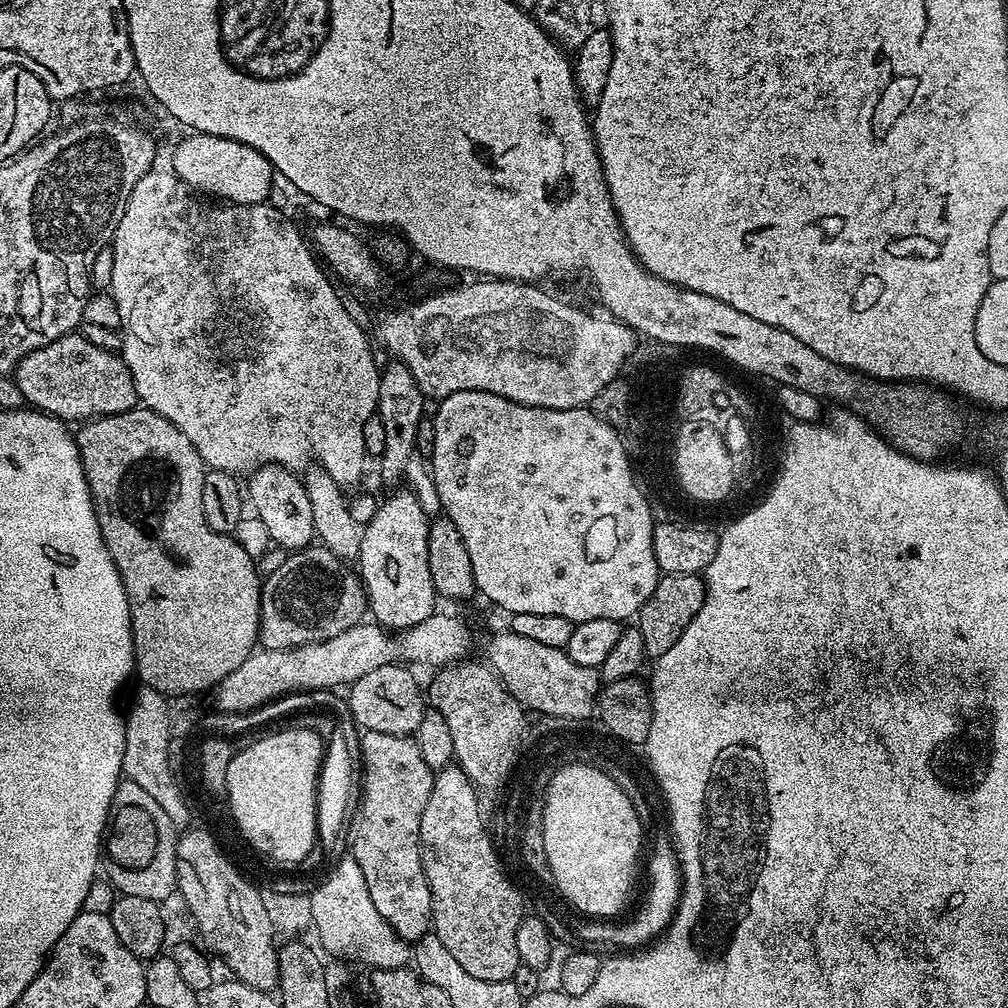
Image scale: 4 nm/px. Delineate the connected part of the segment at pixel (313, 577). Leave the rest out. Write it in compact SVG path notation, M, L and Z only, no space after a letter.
M325 546L301 548L289 555L280 570L266 577L267 591L268 588L272 591L276 601L272 604L272 613L269 616L267 613L260 625L259 643L265 649L291 649L304 645L305 637L292 636L292 612L312 627L313 641L329 640L361 623L366 616L366 593L359 575L355 571L348 572L348 568L347 563L337 559Z

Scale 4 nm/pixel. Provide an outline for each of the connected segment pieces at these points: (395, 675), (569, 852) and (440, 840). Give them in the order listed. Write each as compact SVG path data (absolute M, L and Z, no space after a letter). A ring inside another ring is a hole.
M383 664L382 666L378 666L378 671L373 672L372 676L365 677L363 681L360 681L360 683L351 684L349 691L352 694L352 705L347 708L347 711L350 713L350 716L353 716L353 718L361 724L361 729L370 732L381 732L382 734L398 734L399 736L412 736L413 734L416 734L419 730L419 723L422 722L423 712L426 707L425 697L420 697L420 688L418 685L416 685L415 679L417 680L417 677L413 675L413 673L409 671L407 667L398 664Z
M568 768L564 769L564 772L557 776L556 780L553 780L551 791L548 796L548 807L543 809L541 814L542 836L545 840L546 858L550 866L550 874L552 875L551 883L556 886L557 890L573 904L573 909L576 912L585 911L587 913L597 912L612 912L616 909L617 904L621 901L626 904L629 903L630 894L628 891L632 888L632 883L636 880L636 863L641 863L642 843L639 841L640 830L637 827L636 818L632 813L632 808L629 808L628 800L624 800L624 796L617 792L617 788L612 784L611 780L605 779L598 772L593 771L591 768Z
M455 762L435 773L430 802L426 802L420 831L420 853L432 895L430 924L442 944L454 954L456 961L467 973L490 982L512 980L516 968L522 963L518 954L518 926L522 919L520 892L508 881L496 857L496 848L492 845L493 833L488 826L479 822L479 816L476 815L479 802L475 792L471 778L462 774Z

